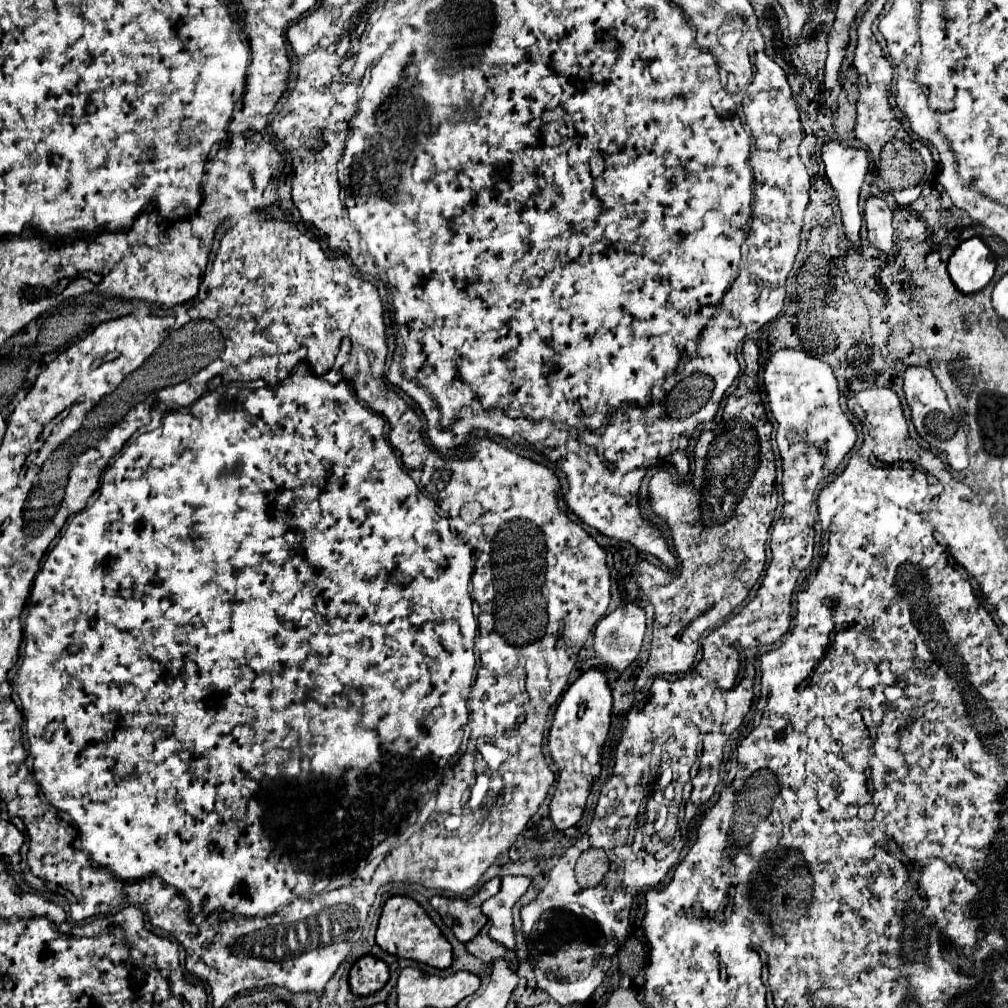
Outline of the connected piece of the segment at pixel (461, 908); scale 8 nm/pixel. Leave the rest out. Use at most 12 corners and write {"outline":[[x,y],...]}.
{"outline":[[500,878],[480,888],[474,900],[432,896],[460,942],[468,942],[488,922],[482,902],[500,890]]}

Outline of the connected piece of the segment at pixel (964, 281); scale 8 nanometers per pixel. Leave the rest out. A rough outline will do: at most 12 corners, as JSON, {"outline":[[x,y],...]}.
{"outline":[[978,238],[964,240],[948,272],[964,294],[994,276],[996,256]]}

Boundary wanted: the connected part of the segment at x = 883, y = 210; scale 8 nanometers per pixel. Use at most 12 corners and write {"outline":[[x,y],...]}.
{"outline":[[868,196],[864,218],[874,248],[894,246],[892,208]]}

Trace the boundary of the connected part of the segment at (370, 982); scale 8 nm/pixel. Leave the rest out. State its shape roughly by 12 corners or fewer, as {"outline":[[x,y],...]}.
{"outline":[[370,954],[350,970],[358,996],[378,992],[390,978],[388,964]]}

